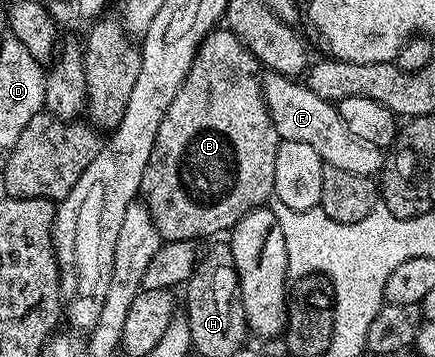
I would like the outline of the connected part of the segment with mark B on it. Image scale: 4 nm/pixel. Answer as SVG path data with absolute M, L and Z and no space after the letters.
M214 29L197 50L187 77L181 82L175 101L155 133L155 149L143 173L140 198L155 221L155 229L165 241L192 239L228 232L247 213L270 202L275 185L277 126L269 116L269 107L261 93L257 58L228 29Z

